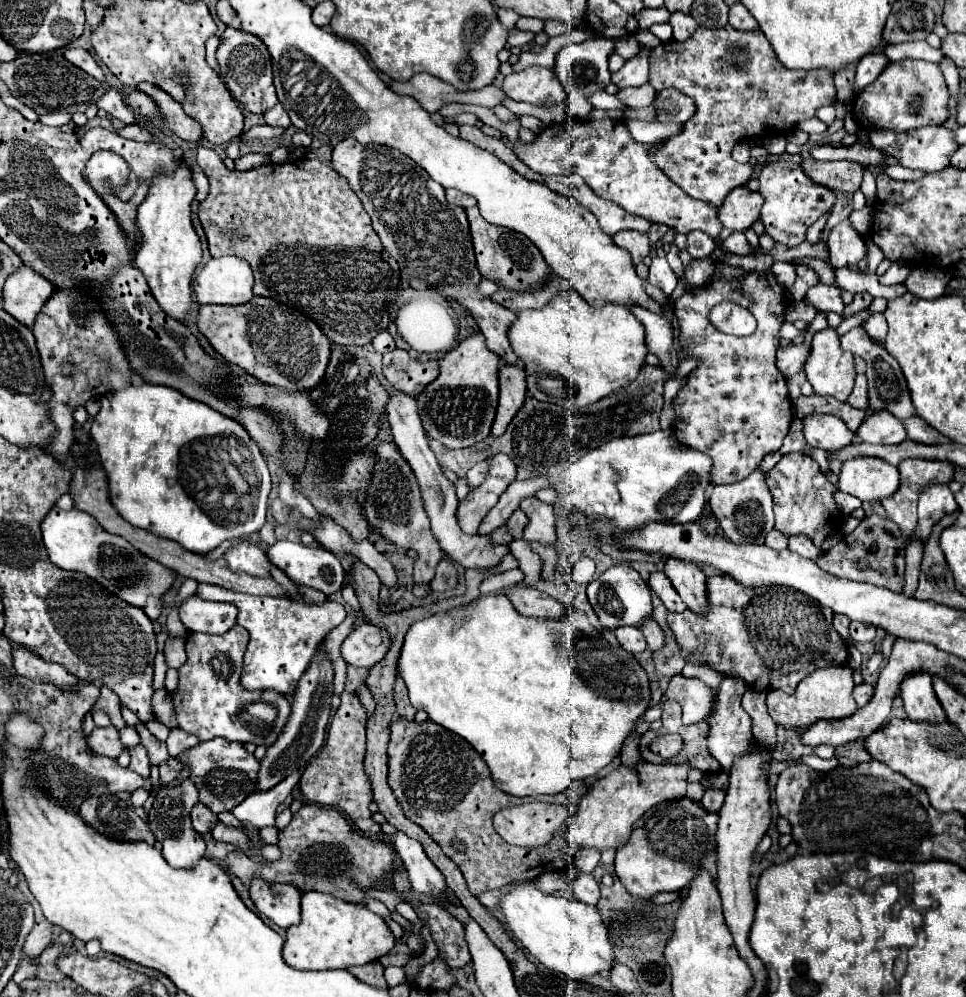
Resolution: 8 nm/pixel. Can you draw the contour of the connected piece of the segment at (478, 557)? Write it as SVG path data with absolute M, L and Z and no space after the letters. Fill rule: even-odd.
M393 389L393 391L389 391L389 401L385 405L385 411L387 411L387 421L389 421L389 427L391 427L391 433L393 433L393 441L419 479L423 501L425 501L425 511L427 511L427 517L431 521L431 531L433 531L435 539L439 541L443 553L449 555L459 565L463 565L465 569L495 567L509 553L509 547L507 545L495 545L487 535L465 535L459 529L457 515L455 515L457 505L459 505L459 499L455 495L455 485L443 475L441 465L439 465L437 457L433 455L433 451L427 443L427 435L421 427L419 415L417 415L415 399L407 397L399 389Z

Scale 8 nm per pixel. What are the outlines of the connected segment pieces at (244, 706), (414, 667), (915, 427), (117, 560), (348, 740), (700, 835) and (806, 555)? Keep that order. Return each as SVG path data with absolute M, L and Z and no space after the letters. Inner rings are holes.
M235 625L223 635L203 635L189 633L185 651L187 661L179 669L179 685L173 695L173 707L177 715L177 727L189 735L195 735L199 741L213 737L223 737L239 743L255 745L273 745L287 725L291 713L291 703L275 691L245 691L239 683L243 653L247 649L249 635L243 633L243 627ZM259 707L273 707L273 713L261 717Z
M485 595L485 597L471 601L469 605L461 605L451 611L435 613L427 619L415 621L405 635L405 643L401 649L397 669L409 689L411 705L417 711L425 711L431 721L435 721L437 725L463 737L471 747L475 747L481 753L481 757L485 759L485 763L489 765L495 787L509 795L517 795L517 797L529 797L529 795L537 797L537 795L547 795L547 793L561 793L569 787L571 781L595 775L601 767L609 765L613 761L613 757L621 751L623 739L629 735L629 731L635 727L639 717L645 713L647 701L649 701L649 679L647 679L645 671L637 665L637 661L633 659L631 653L627 653L623 649L615 651L607 643L607 639L589 623L585 613L573 609L571 613L567 613L567 617L561 617L561 619L523 617L521 613L517 613L517 609L511 605L511 601L505 595Z
M909 417L907 421L903 421L905 429L907 429L907 437L915 439L919 443L949 443L949 439L945 435L941 435L939 431L935 431L933 427L929 427L921 417Z
M71 509L71 511L49 511L41 523L43 543L47 547L49 559L65 569L65 571L79 571L95 579L99 585L109 589L119 599L135 605L139 609L145 607L149 597L163 597L163 593L175 581L175 571L153 561L151 557L141 555L127 539L119 535L107 533L95 517L85 511Z
M343 693L341 707L335 711L329 723L327 739L321 751L303 771L299 789L305 799L329 807L339 807L355 823L357 829L361 829L365 835L375 835L379 833L379 825L371 819L369 811L371 785L363 771L363 759L365 759L365 709L353 693Z
M683 797L657 805L639 817L627 845L621 845L615 853L615 875L631 895L649 899L663 891L683 891L693 877L693 867L699 867L703 857L715 851L717 813L699 811L697 807L701 805Z
M805 535L789 537L789 549L799 553L803 559L815 559L821 553L821 549L809 537L805 537Z

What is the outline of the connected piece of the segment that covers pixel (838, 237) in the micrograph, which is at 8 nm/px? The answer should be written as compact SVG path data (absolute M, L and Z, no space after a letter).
M841 221L835 225L827 237L829 247L829 263L833 267L853 267L857 261L865 257L863 237L853 229L849 221Z

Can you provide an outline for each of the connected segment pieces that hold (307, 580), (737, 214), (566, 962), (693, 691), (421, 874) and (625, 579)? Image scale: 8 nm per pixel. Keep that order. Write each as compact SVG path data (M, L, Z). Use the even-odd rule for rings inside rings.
M275 541L267 549L267 555L297 585L313 587L317 591L323 591L325 595L333 595L343 585L343 567L341 567L339 559L333 553L329 553L329 551L321 549L321 547L307 547L307 545L291 543L291 541Z
M739 185L723 199L723 209L717 211L717 219L723 227L743 233L759 219L761 205L763 197L757 191L751 191L747 185Z
M533 881L509 883L507 891L499 897L499 907L505 917L503 927L547 969L565 973L575 981L611 969L613 949L597 907L577 899L547 895Z
M675 675L665 691L667 699L677 701L683 707L683 725L705 721L713 709L713 689L701 679Z
M395 831L391 835L391 841L393 841L395 853L401 857L403 865L405 865L405 869L409 873L411 887L415 891L419 891L419 893L443 897L445 877L431 863L431 859L425 855L425 851L419 845L419 841L407 837L403 831Z
M625 561L611 565L599 581L591 581L587 585L587 597L591 607L595 609L599 621L607 629L617 629L623 625L639 625L643 617L651 615L651 595L647 583L641 575Z

